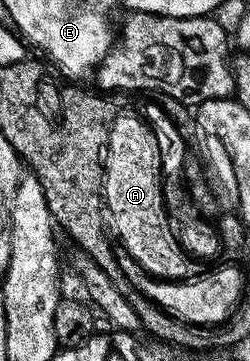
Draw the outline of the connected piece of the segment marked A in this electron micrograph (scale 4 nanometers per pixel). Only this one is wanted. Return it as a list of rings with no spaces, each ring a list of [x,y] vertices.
[[[118,114],[109,127],[105,168],[104,206],[111,227],[121,235],[124,254],[134,259],[149,276],[159,280],[184,281],[190,278],[190,256],[185,254],[169,224],[165,192],[161,190],[161,158],[153,128],[137,115]]]

